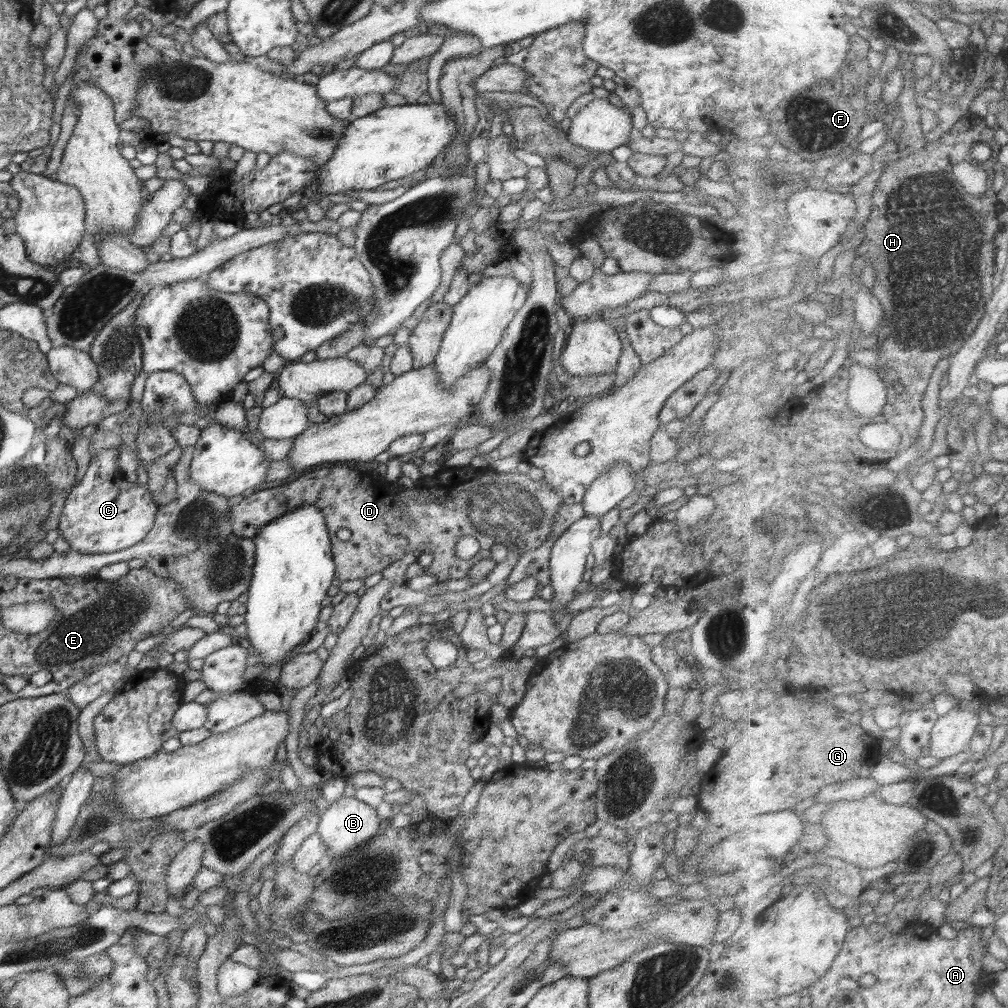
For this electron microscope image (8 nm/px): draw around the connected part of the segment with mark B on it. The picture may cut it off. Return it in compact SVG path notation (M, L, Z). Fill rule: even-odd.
M342 796L337 799L319 816L317 834L323 839L324 843L333 847L333 850L328 852L325 862L330 862L336 857L342 857L348 851L358 849L359 846L364 846L366 842L370 841L370 838L378 833L380 824L381 820L376 815L375 808L360 800L358 796Z

